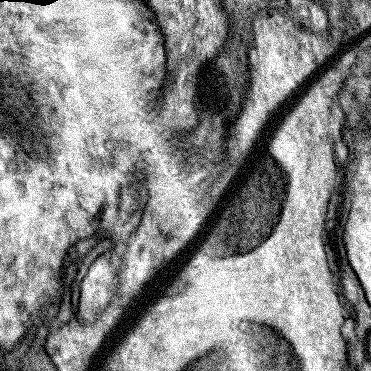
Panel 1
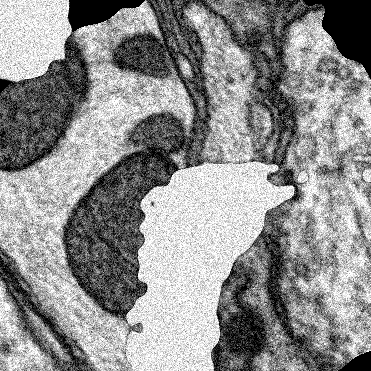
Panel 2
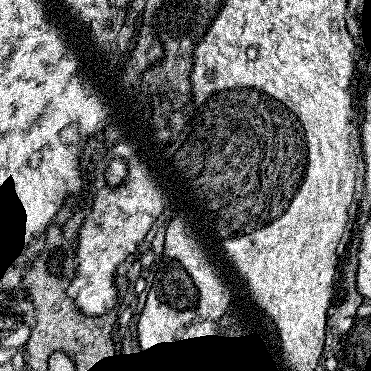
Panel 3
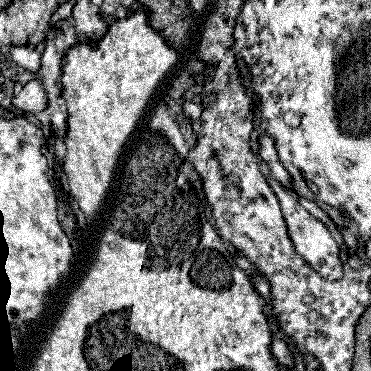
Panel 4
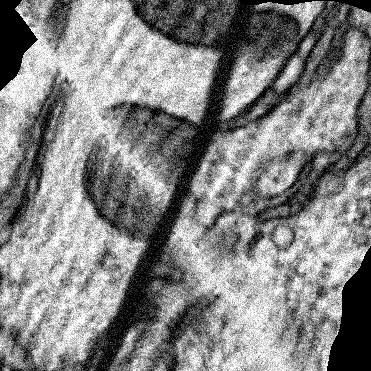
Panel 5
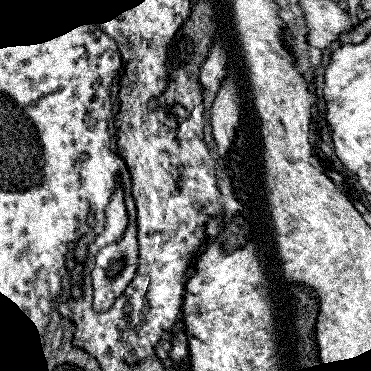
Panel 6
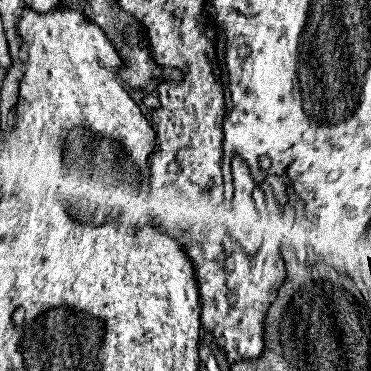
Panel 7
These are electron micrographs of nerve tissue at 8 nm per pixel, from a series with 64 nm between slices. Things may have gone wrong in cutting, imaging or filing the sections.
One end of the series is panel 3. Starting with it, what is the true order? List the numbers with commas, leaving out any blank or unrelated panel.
3, 2, 5, 1, 4, 6, 7

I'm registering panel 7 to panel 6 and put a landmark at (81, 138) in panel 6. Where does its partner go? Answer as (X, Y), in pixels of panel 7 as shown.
(257, 80)

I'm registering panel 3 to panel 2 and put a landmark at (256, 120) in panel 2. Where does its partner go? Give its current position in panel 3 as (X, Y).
(124, 180)

